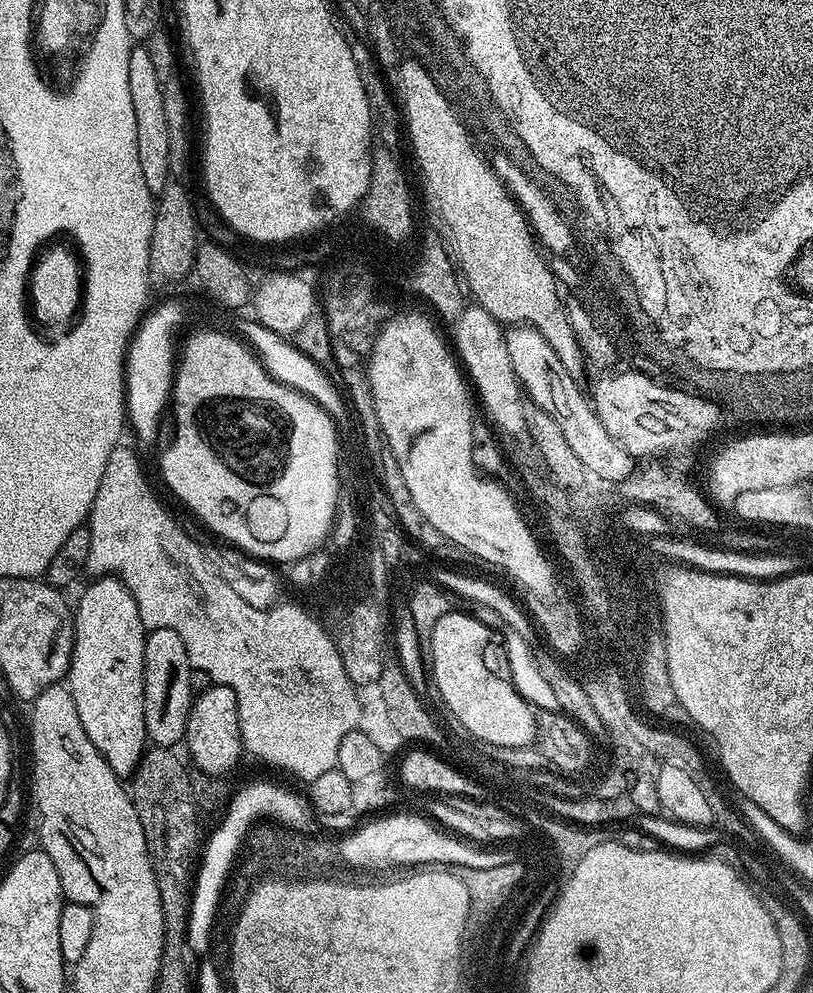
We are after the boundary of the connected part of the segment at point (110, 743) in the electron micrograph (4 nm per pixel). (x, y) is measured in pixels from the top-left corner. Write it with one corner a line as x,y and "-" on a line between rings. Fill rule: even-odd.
115,575
96,578
92,585
80,596
80,605
75,605
75,640
73,642
72,663
68,668
66,687
78,706
78,718
82,718
82,730
94,746
110,762
110,770
121,778
131,777
144,757
149,743
144,717
144,638
146,629
138,602
130,590

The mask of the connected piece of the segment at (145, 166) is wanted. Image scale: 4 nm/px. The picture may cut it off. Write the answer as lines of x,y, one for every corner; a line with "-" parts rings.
133,47
126,66
130,78
130,103
134,105
134,126
138,126
138,163
142,165
142,178
153,194
159,194
170,183
174,169
170,158
170,126
166,122
166,102
162,77
154,70
147,47

